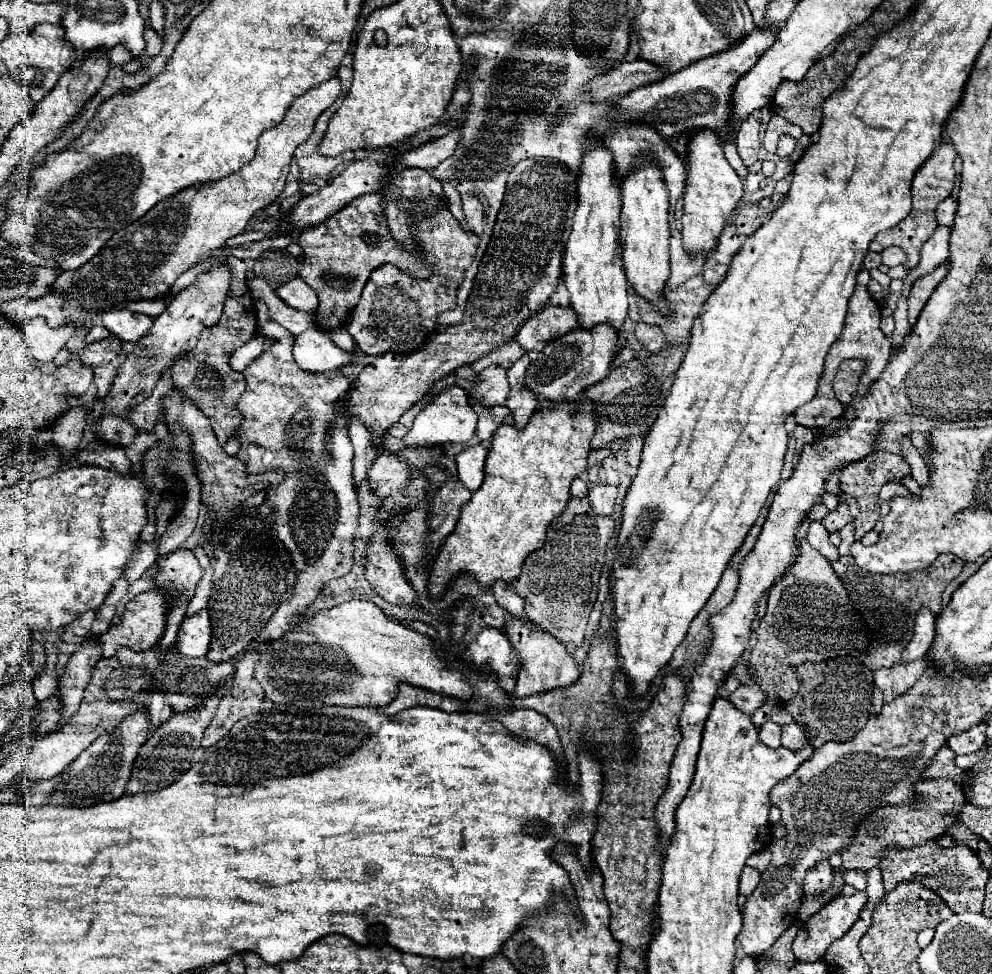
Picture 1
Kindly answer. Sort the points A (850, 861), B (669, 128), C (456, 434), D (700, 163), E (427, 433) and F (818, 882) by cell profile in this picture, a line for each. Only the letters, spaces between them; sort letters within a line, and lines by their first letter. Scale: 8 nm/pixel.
A
B
C E
D
F

